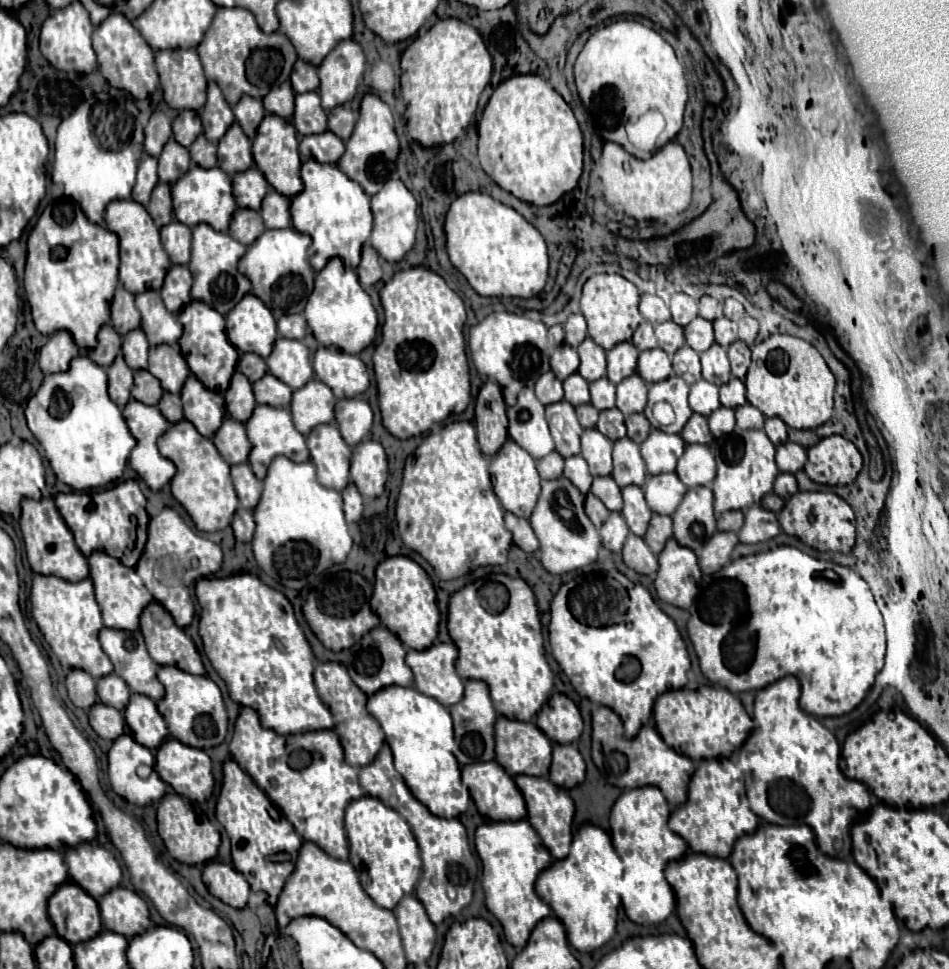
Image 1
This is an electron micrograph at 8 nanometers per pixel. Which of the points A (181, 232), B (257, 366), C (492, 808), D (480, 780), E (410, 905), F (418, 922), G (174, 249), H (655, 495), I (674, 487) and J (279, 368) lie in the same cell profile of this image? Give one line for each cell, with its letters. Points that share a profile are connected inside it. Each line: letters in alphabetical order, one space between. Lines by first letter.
A G
B
C D
E F
H I
J

